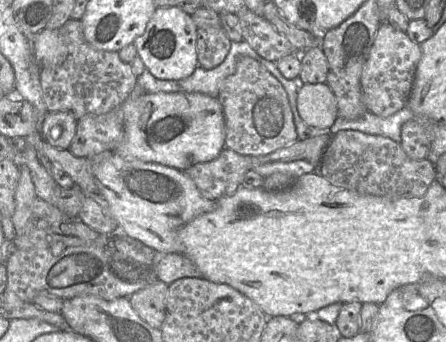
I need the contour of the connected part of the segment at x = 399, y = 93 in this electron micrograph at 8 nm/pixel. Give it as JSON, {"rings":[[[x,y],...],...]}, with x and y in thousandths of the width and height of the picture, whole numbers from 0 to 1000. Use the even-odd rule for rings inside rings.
{"rings":[[[870,64],[852,70],[807,231],[812,295],[825,327],[865,345],[910,310],[942,167],[942,129]]]}

